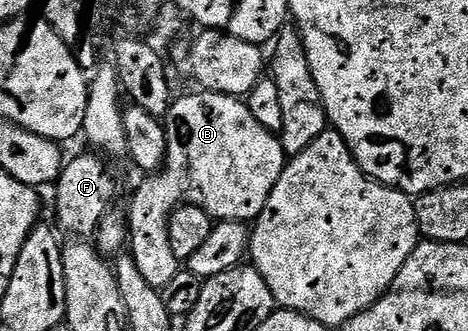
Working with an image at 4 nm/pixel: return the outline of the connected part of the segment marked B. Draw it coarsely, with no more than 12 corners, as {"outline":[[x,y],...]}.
{"outline":[[237,96],[165,117],[167,159],[131,196],[129,255],[162,290],[181,204],[265,210],[288,155]]}

